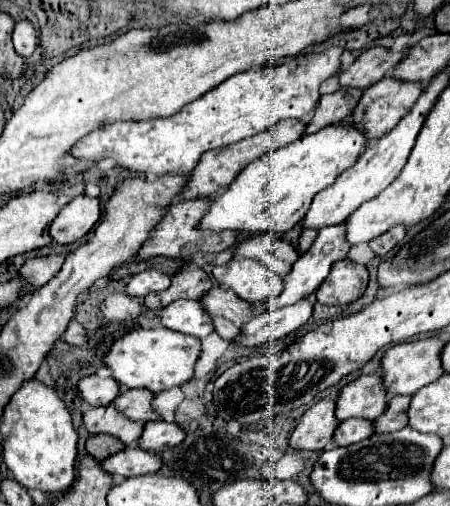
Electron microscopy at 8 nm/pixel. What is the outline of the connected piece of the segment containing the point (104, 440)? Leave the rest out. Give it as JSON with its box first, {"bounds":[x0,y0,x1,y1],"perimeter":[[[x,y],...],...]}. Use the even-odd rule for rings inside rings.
{"bounds":[86,434,126,462],"perimeter":[[[108,434],[90,436],[86,440],[86,452],[90,456],[94,456],[98,462],[104,460],[104,458],[108,458],[108,456],[112,456],[112,454],[116,454],[116,452],[120,452],[120,450],[124,450],[124,448],[126,446],[120,440],[116,440],[114,436],[108,436]]]}

